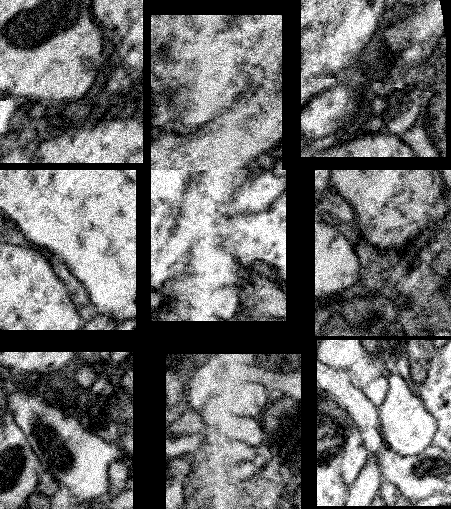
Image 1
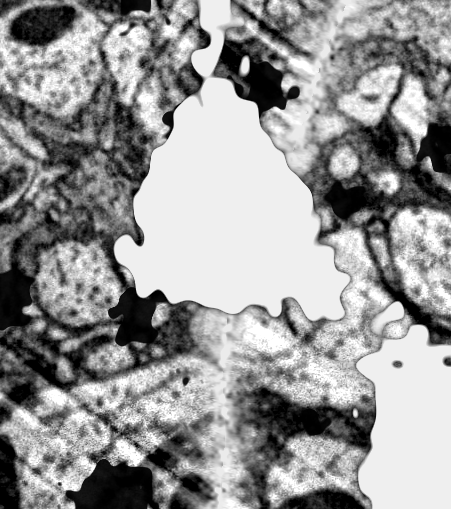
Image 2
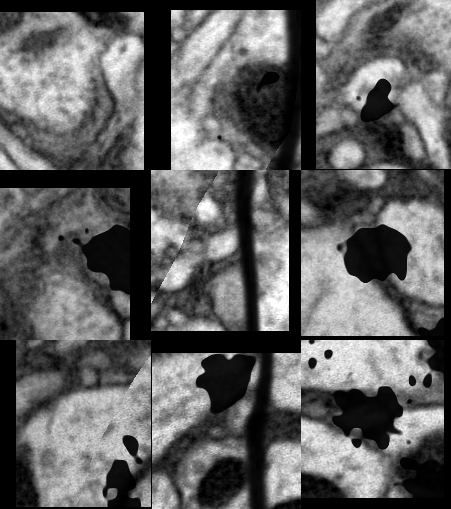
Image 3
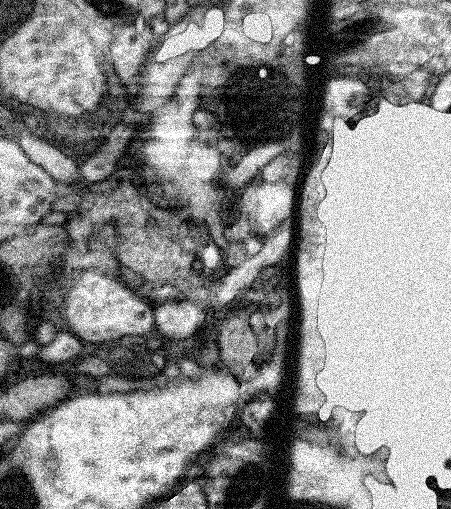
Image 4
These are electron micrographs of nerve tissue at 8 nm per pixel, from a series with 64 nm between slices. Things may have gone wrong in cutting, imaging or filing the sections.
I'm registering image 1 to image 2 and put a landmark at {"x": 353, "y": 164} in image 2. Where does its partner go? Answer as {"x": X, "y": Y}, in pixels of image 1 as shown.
{"x": 125, "y": 387}

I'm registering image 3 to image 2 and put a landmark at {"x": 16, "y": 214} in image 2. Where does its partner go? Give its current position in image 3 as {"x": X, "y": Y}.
{"x": 0, "y": 238}

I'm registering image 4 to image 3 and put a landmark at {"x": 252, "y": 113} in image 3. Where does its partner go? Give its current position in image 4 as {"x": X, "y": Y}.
{"x": 235, "y": 107}

